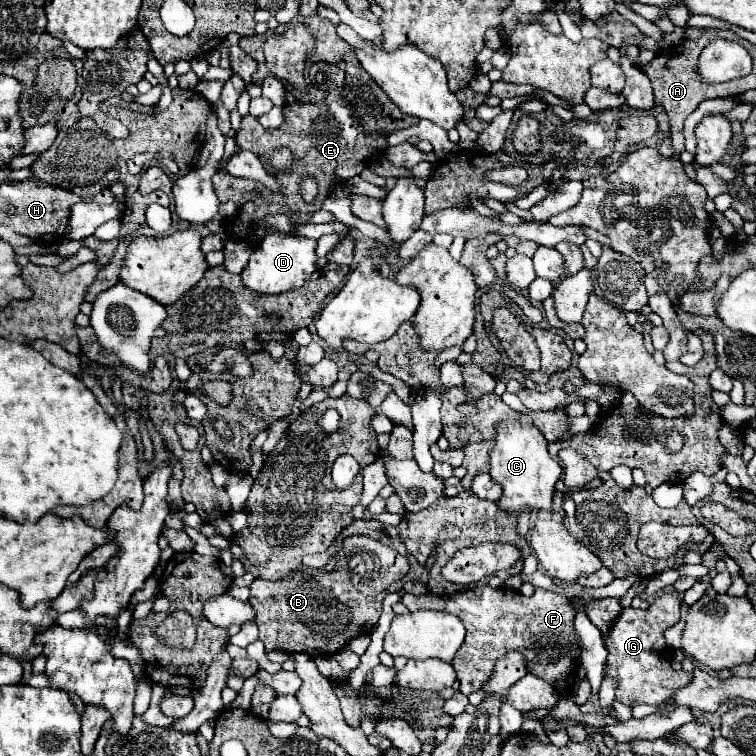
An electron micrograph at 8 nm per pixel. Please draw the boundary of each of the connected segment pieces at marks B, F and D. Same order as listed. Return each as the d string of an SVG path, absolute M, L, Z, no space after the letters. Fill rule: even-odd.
M330 572L330 574L316 574L316 576L292 574L280 582L268 582L268 580L256 578L250 586L248 602L256 610L256 624L260 630L260 640L266 644L266 650L284 650L288 654L304 652L310 658L318 658L318 656L332 656L340 648L344 648L352 638L372 632L374 624L380 618L384 596L386 592L378 594L376 598L368 598L358 588L352 586L350 578L344 578L344 574L340 572Z
M478 584L468 590L462 590L454 598L443 599L431 593L421 595L421 609L445 610L458 614L466 626L466 640L456 652L452 666L456 670L460 692L470 696L480 690L484 680L492 672L494 660L498 660L504 652L520 648L526 656L528 670L550 682L558 692L568 692L570 682L574 678L574 666L578 670L580 650L576 648L576 632L574 632L574 614L582 608L582 602L572 604L568 598L548 592L536 590L532 596L522 596L518 590L500 586L490 588L488 584ZM474 634L474 638L468 638ZM578 650L578 654L576 654Z
M274 230L252 252L246 268L242 270L242 280L248 288L260 294L282 294L294 288L300 288L318 268L316 268L316 240L286 234Z

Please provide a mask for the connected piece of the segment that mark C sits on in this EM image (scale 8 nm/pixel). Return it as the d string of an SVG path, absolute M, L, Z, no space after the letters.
M528 410L518 412L518 418L506 418L496 424L494 446L490 450L490 476L504 488L500 508L516 514L522 506L530 506L532 510L550 510L554 484L560 474L562 466L548 454L548 440L542 436Z

